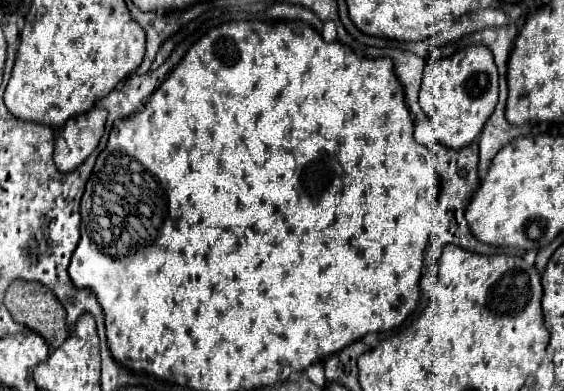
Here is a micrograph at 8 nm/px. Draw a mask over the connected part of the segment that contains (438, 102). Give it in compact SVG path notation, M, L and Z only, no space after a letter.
M470 45L451 57L428 61L420 87L420 105L438 131L438 139L450 147L466 147L478 139L486 119L498 103L498 69L492 51L484 45Z

